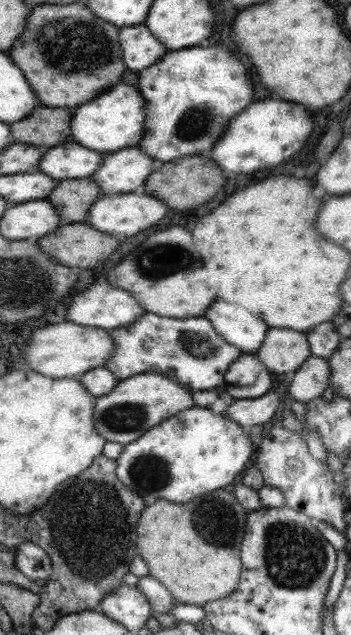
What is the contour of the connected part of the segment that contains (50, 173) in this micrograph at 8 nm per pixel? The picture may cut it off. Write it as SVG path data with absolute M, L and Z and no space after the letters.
M71 139L63 140L41 152L37 171L55 181L92 177L97 167L101 167L103 156Z

